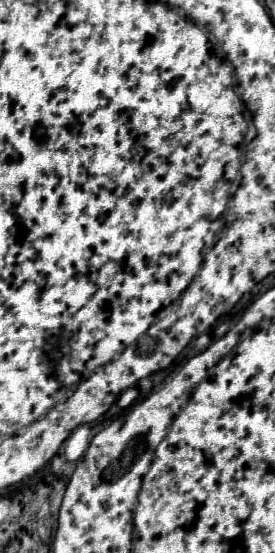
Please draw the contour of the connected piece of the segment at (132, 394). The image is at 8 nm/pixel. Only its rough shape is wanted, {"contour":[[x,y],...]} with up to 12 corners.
{"contour":[[137,388],[121,393],[117,405],[127,409],[137,400]]}

